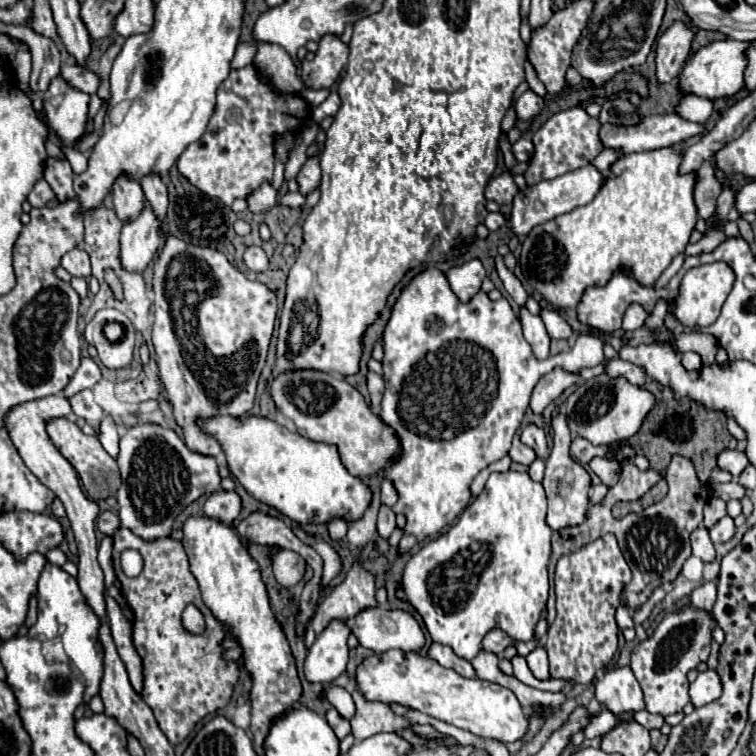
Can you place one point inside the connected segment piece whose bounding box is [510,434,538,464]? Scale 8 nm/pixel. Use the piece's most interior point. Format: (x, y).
(520, 452)

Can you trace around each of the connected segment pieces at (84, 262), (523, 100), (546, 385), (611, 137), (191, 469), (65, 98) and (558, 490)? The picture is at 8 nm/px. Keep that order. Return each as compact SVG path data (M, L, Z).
M74 248L74 250L66 252L60 260L60 266L64 270L68 270L72 276L78 276L78 278L84 278L84 280L90 276L90 258L86 256L84 250Z
M526 90L518 100L516 100L516 114L520 120L530 120L534 118L540 110L544 108L544 98L534 94L532 90Z
M554 368L550 374L542 376L542 380L536 384L534 392L532 392L532 400L530 400L530 408L536 414L542 414L544 408L560 396L560 392L564 392L568 386L580 382L582 376L574 374L574 372L566 372L562 368Z
M678 114L644 116L638 128L618 128L612 124L602 126L602 142L606 148L616 148L624 154L646 152L680 144L704 132L704 124L680 118Z
M136 424L120 438L118 466L122 486L116 492L120 522L146 542L166 538L172 532L176 516L202 494L220 490L216 460L192 452L170 428L158 424Z
M56 76L50 82L44 94L44 110L50 128L60 138L62 146L76 148L86 134L88 102L90 96L72 88L62 76Z
M556 414L552 418L552 428L554 428L554 446L552 452L548 456L546 462L546 474L544 474L544 490L548 496L548 518L546 522L550 524L552 530L560 530L560 528L568 528L568 526L578 526L586 520L588 508L590 508L590 500L588 500L588 490L590 490L590 474L584 470L584 466L580 466L576 460L572 460L570 456L570 430L566 424L566 418L562 414Z

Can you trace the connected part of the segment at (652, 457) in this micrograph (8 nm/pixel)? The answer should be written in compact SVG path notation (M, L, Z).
M648 380L648 384L644 384L642 388L648 388L648 392L652 392L656 398L654 408L646 416L648 426L644 426L644 430L640 428L640 432L636 436L610 446L610 454L606 454L606 456L612 458L614 450L618 450L622 444L630 444L638 454L642 452L648 458L652 470L662 474L666 470L666 466L670 464L670 456L674 456L674 452L682 452L682 456L690 456L690 460L694 460L694 466L698 468L698 476L702 476L702 482L708 482L712 468L716 468L718 454L726 448L736 448L736 444L738 444L726 430L726 414L710 412L710 410L694 404L692 400L678 402L678 400L674 400L674 394L670 392L670 388L662 388L662 384L658 384L654 380Z

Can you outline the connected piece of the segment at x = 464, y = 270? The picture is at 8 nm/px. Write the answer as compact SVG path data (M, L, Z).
M470 260L450 268L446 278L450 282L452 292L460 298L460 302L470 302L480 292L480 284L486 278L486 272L480 260Z

